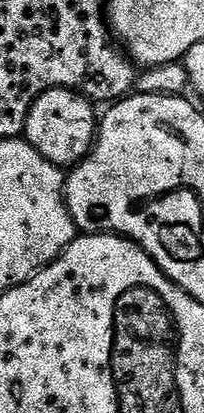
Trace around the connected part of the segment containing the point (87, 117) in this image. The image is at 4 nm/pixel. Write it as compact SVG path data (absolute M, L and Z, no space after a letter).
M63 87L44 91L29 110L23 132L24 138L35 150L43 153L47 161L62 169L72 168L93 150L99 126L98 112L95 113L93 110L94 104L76 91L67 91Z

